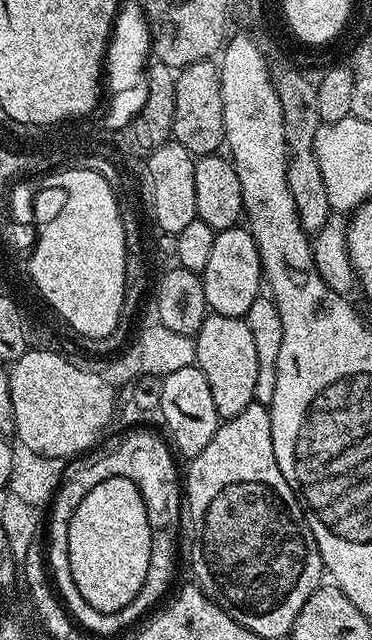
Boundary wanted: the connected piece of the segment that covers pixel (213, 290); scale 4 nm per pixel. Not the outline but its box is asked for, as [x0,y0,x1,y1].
[200,226,264,317]

